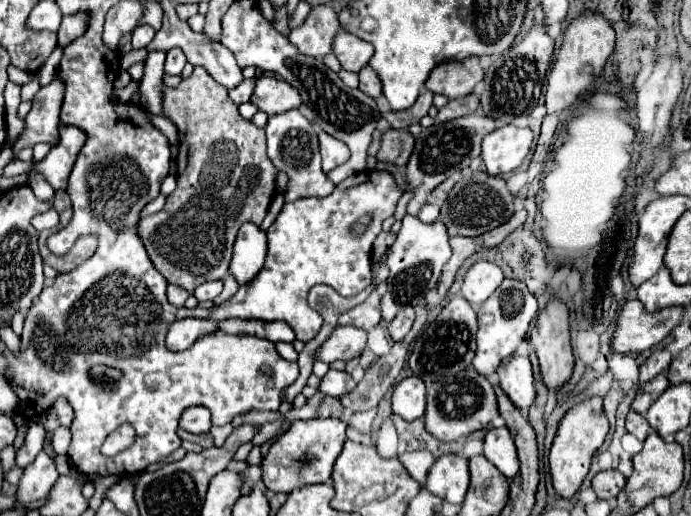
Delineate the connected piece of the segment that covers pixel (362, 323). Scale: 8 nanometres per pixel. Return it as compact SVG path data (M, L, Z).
M373 291L365 303L349 309L347 313L343 313L339 317L339 323L345 323L345 325L355 325L355 327L361 327L365 331L371 331L375 325L381 323L381 311L379 311L379 303L381 303L381 297L383 297L383 291Z

